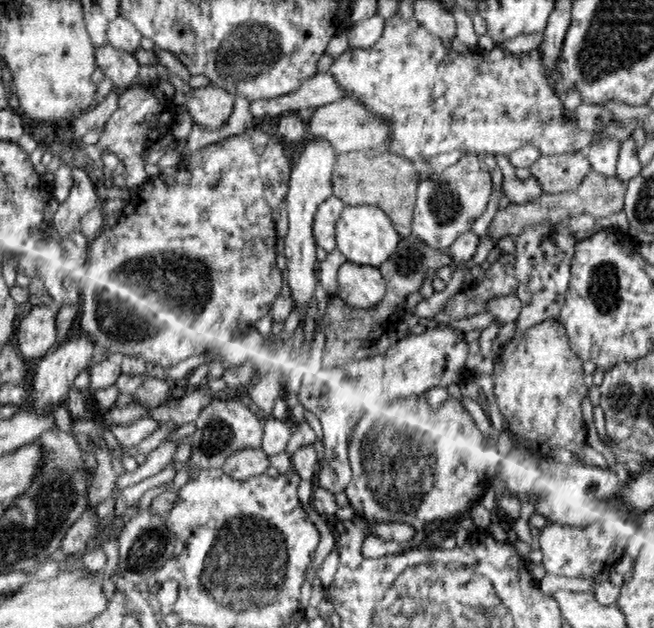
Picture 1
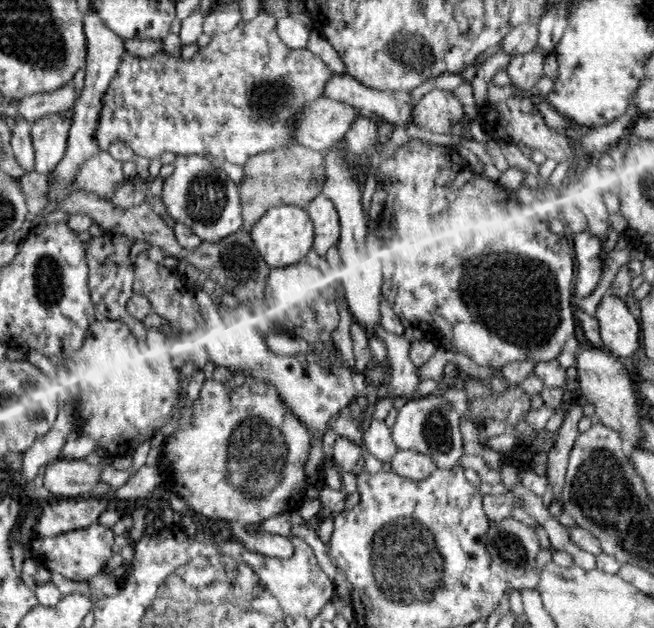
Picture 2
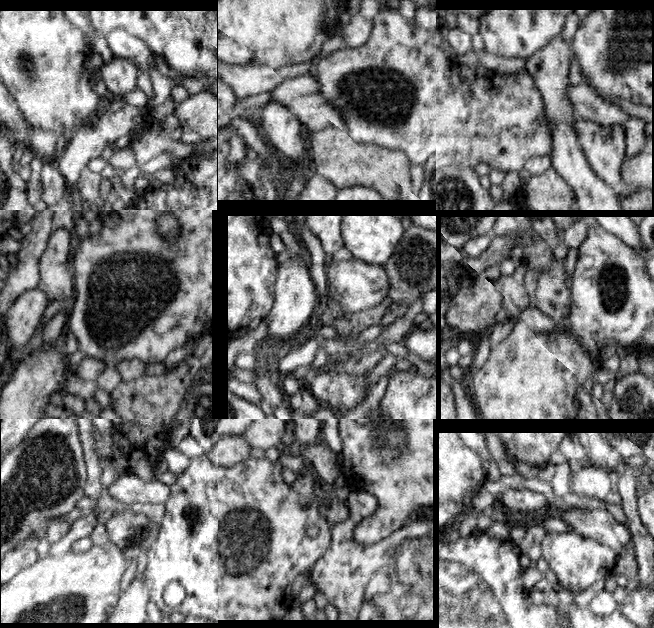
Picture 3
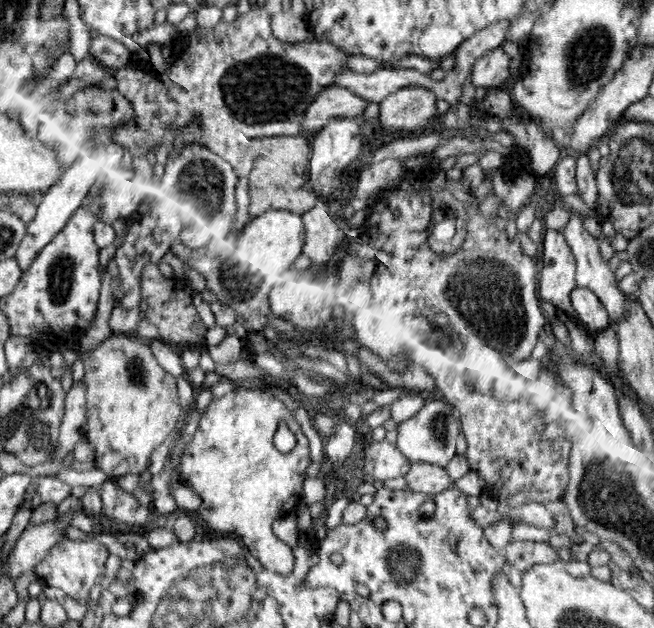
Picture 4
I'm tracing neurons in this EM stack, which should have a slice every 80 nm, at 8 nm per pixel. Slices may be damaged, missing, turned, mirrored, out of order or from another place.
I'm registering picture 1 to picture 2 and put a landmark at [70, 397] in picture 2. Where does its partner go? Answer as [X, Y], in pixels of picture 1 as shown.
[592, 404]

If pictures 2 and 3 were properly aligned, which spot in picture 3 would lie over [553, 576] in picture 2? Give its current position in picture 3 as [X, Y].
[97, 565]

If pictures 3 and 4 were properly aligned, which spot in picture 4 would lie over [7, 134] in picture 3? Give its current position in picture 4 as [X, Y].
[612, 123]

